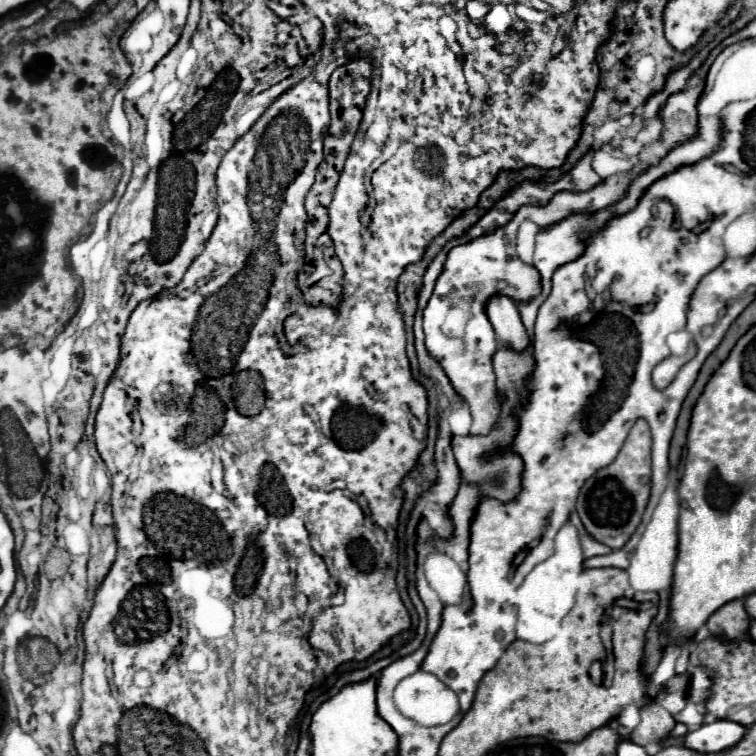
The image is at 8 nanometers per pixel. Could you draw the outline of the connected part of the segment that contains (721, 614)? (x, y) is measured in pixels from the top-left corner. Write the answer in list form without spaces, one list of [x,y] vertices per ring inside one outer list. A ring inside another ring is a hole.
[[[734,599],[722,605],[716,613],[710,615],[706,627],[712,635],[724,635],[724,639],[736,641],[748,631],[748,613],[744,609],[742,599]]]

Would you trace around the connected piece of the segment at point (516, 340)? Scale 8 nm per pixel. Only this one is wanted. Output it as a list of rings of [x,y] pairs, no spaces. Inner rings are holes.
[[[492,295],[486,305],[488,319],[498,335],[498,339],[514,349],[524,349],[528,345],[526,329],[520,321],[520,313],[514,301],[506,295]]]

